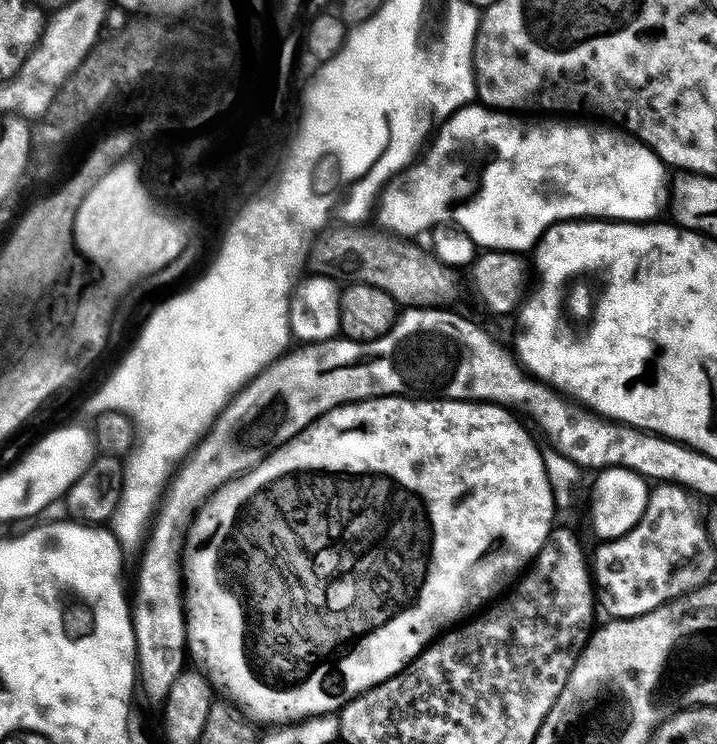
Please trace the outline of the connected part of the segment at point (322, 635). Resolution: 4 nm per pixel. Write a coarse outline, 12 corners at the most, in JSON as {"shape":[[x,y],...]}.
{"shape":[[491,402],[315,420],[190,530],[272,726],[503,597],[558,517]]}

